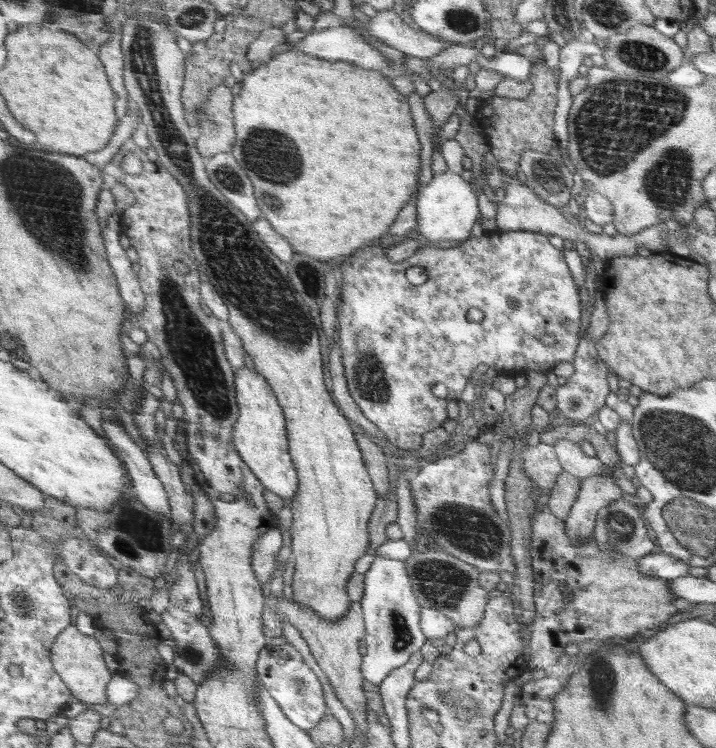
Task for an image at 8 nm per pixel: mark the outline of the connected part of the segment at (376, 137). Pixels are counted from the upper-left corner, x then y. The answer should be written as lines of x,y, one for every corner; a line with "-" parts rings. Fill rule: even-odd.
287,50
271,56
266,64
257,63
250,74
243,76
240,82
242,84
240,93
233,97
234,126
238,128
236,132
238,140
235,140
231,153
252,182
258,208
262,210
262,217
266,216
265,220
272,224
272,228
278,234
282,234
292,244
294,250
304,252
316,260
334,260
334,262
339,261
340,256
348,257
354,250
360,249
360,244
366,246
368,242
372,244
386,236
392,222
395,222
400,214
402,206
410,200
412,194
418,192
420,142
414,132
414,122
406,96
398,94
380,70
358,68
354,63
348,64
346,61
328,62
296,50

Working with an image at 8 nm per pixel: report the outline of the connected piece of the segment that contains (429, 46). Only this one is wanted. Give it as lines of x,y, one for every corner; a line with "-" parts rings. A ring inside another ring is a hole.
393,8
377,11
376,16
363,24
370,34
383,41
384,44
404,52
405,55
418,58
436,56
445,48
456,44
422,30
412,29

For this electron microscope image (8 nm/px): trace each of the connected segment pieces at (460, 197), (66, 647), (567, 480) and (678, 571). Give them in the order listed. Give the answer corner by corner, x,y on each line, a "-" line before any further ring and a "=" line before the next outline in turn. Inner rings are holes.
454,172
436,174
430,183
422,189
416,199
416,240
426,238
426,242
444,242
444,240
468,240
470,230
476,225
478,212
478,196
474,194
472,186
462,180
=
76,625
66,627
66,632
62,636
58,635
58,644
54,645
54,667
58,668
58,677
62,676
62,681
69,686
73,696
79,702
88,704
104,705
108,703
108,686
110,683
110,672
104,664
102,650
98,642
90,636
84,635
76,629
=
569,472
562,473
556,486
552,488
552,494
545,500
546,506
553,512
554,516
564,520
577,499
580,487
581,479
=
664,551
652,552
638,559
639,568
648,576
667,581
679,576
688,575
690,567
681,560
666,554

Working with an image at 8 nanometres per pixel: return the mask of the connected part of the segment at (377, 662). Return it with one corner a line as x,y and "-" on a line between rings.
376,554
370,569
363,575
365,589
359,603
365,619
366,656
361,663
361,672
364,681
379,686
392,670
406,664
427,638
420,632
419,600
412,594
412,579
405,564

